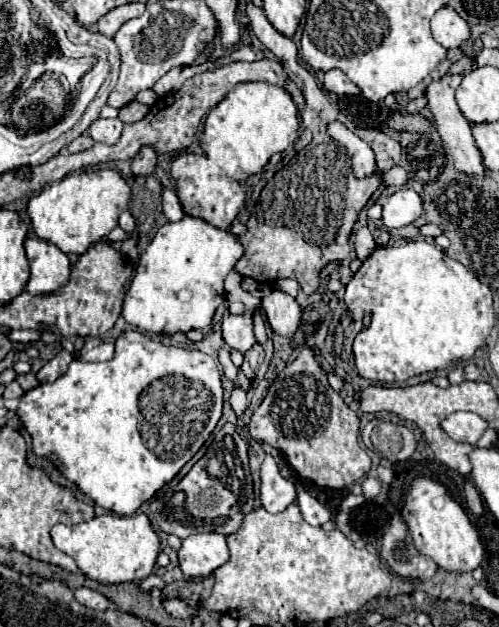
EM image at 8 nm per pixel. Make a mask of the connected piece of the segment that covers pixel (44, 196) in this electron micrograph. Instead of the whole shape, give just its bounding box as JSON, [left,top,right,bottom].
[27,170,131,254]

